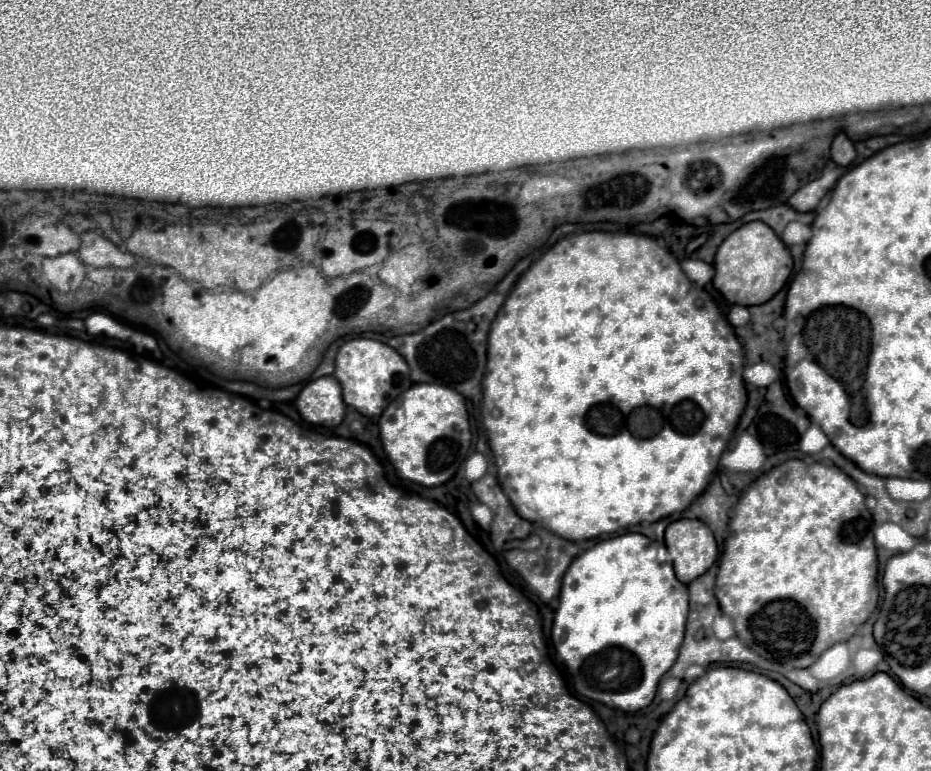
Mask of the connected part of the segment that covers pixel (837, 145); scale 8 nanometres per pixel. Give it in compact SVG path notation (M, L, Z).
M838 133L832 141L832 161L840 167L848 167L854 159L856 159L856 151L852 141L844 133Z

